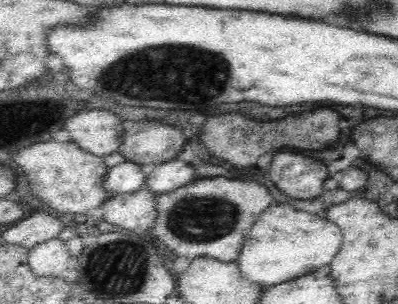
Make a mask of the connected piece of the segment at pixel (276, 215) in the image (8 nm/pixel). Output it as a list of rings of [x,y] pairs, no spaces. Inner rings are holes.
[[[274,202],[250,227],[236,262],[240,273],[249,282],[263,286],[278,285],[329,265],[340,251],[342,241],[340,226],[328,219],[294,209],[288,202]]]

